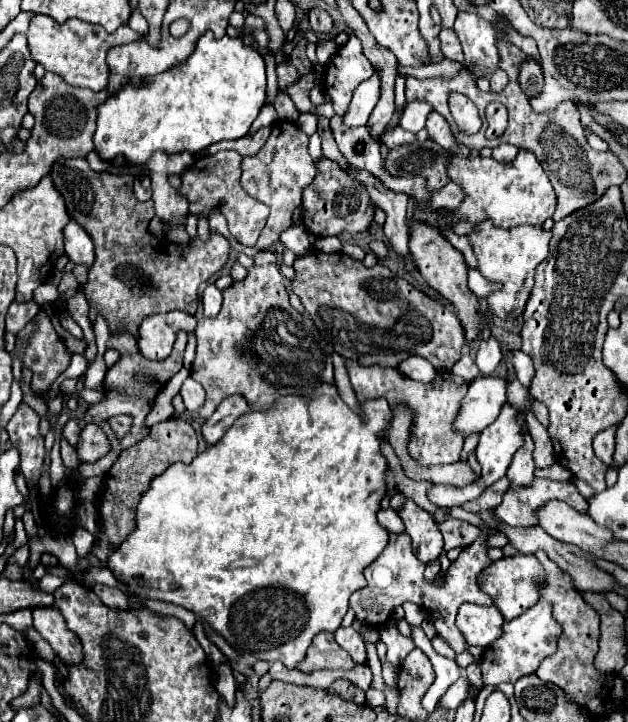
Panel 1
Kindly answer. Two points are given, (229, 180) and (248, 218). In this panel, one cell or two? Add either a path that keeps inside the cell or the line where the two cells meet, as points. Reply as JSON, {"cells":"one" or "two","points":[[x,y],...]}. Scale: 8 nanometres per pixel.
{"cells":"one","points":[[239,200]]}

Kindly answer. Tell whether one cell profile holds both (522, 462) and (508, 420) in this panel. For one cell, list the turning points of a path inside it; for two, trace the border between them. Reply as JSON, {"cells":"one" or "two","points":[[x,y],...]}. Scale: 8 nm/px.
{"cells":"two","points":[[506,477],[515,452],[524,444],[524,435],[526,433]]}

